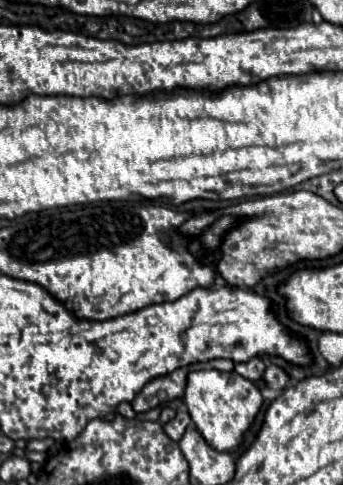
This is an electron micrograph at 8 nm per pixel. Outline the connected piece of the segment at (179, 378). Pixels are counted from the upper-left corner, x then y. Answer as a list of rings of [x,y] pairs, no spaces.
[[[215,360],[215,362],[197,362],[197,364],[189,364],[189,366],[183,366],[183,368],[177,368],[173,374],[167,374],[167,376],[161,376],[161,378],[155,378],[151,380],[137,396],[135,400],[131,402],[133,410],[137,414],[141,412],[147,412],[151,408],[157,408],[165,402],[171,402],[171,400],[177,400],[185,394],[185,376],[191,372],[191,370],[203,370],[203,368],[211,368],[211,364],[223,364],[223,370],[231,372],[233,370],[233,362],[231,360]]]

